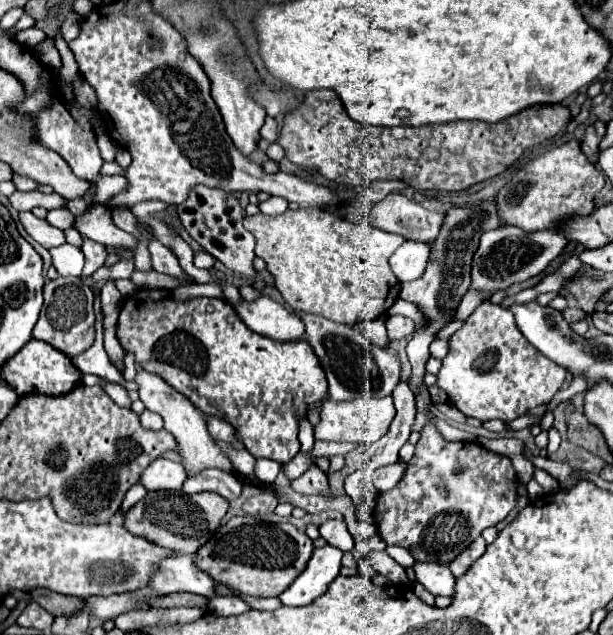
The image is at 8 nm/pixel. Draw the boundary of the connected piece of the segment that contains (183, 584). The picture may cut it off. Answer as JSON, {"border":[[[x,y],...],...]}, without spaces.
{"border":[[[184,554],[166,558],[160,564],[160,570],[152,576],[148,586],[152,586],[154,590],[158,590],[162,594],[192,592],[192,594],[206,596],[208,600],[218,596],[216,582],[210,580],[208,574],[204,574],[202,570],[198,570],[194,566],[192,556],[184,556]]]}

